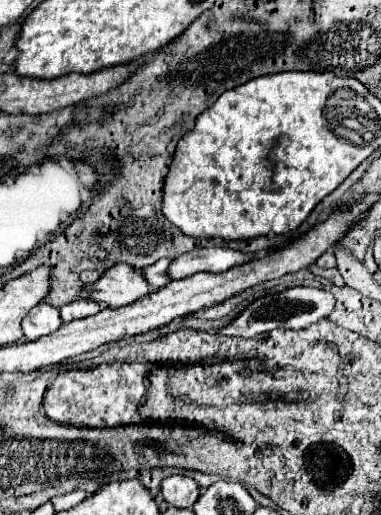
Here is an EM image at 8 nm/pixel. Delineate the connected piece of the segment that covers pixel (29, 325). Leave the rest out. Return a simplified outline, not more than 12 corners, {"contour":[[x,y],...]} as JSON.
{"contour":[[37,303],[23,319],[23,335],[35,341],[63,325],[53,305]]}

